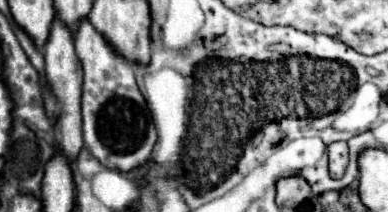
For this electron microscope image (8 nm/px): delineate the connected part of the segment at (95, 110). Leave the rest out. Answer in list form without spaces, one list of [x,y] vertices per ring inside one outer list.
[[[83,21],[79,25],[79,31],[75,35],[75,51],[83,67],[81,109],[85,147],[109,169],[123,173],[135,171],[147,163],[157,141],[157,133],[147,103],[135,83],[133,65],[125,57],[119,57],[89,21]]]

